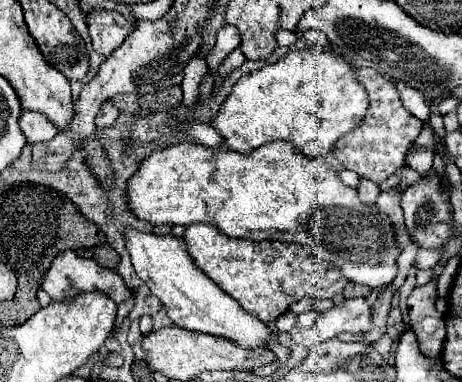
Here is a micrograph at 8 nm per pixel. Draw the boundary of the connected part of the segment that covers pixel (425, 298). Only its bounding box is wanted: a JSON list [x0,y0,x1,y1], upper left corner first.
[407,280,445,360]

